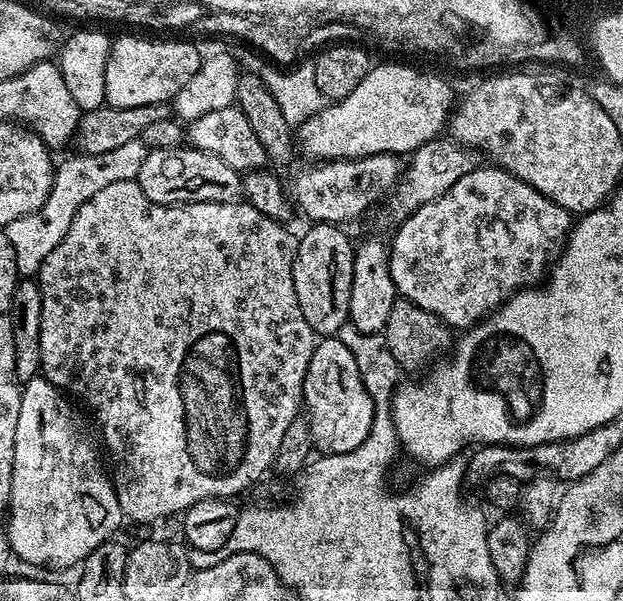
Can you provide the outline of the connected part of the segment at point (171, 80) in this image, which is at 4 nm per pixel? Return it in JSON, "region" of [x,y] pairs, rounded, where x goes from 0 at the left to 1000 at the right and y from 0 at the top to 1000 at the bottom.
{"region":[[[209,57],[204,63],[181,65],[173,93],[173,120],[167,120],[167,153],[170,175],[185,180],[220,180],[226,175],[249,175],[254,170],[271,171],[286,158],[289,146],[315,126],[324,110],[326,92],[305,70],[252,70],[247,63],[220,63]]]}

